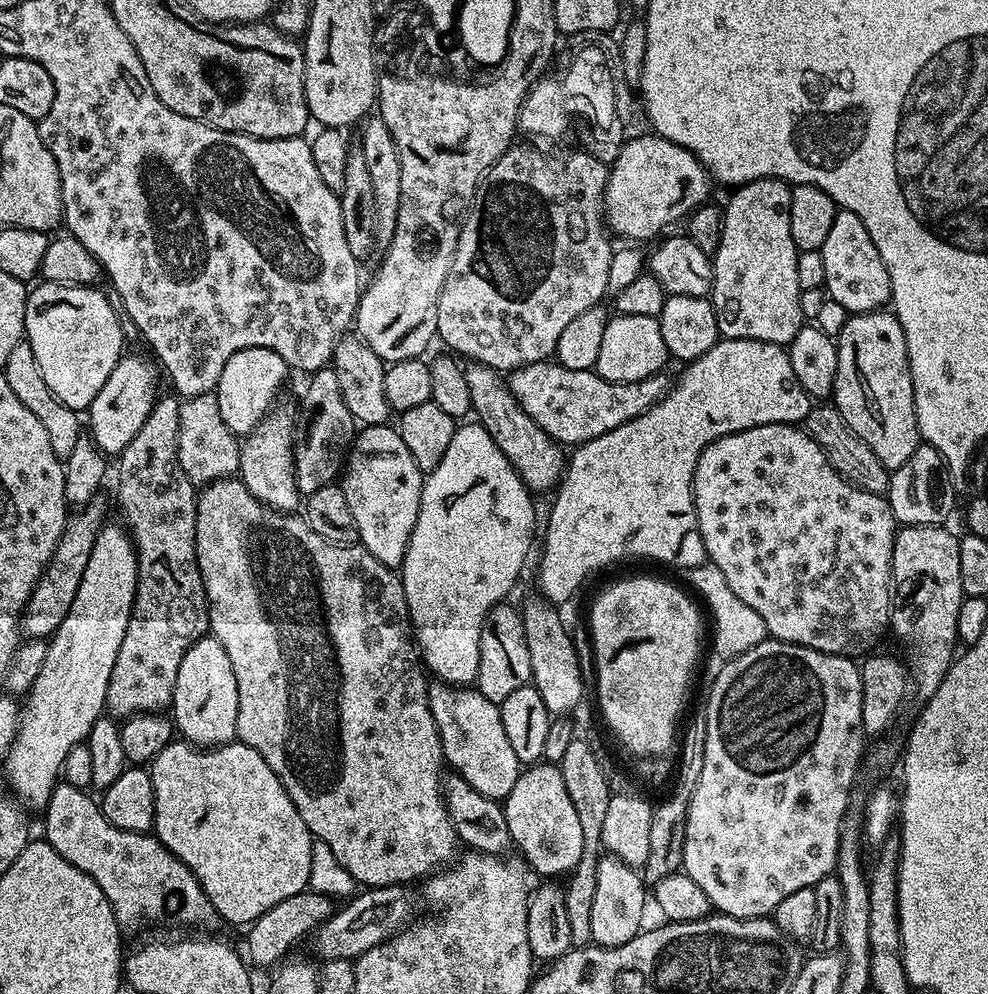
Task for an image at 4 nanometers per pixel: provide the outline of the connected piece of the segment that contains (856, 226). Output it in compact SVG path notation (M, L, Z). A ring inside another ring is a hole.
M837 211L834 226L830 226L830 234L826 234L826 242L818 251L826 266L824 288L827 299L846 306L850 314L874 312L891 301L892 287L886 262L882 262L882 254L878 254L878 246L874 246L874 238L870 238L858 214Z

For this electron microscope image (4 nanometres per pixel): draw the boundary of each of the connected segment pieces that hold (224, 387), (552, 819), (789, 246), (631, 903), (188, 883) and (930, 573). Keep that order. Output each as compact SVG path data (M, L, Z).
M247 348L238 350L238 354L230 354L230 362L222 366L222 378L218 378L215 390L222 420L229 430L240 438L254 431L277 403L276 395L288 375L290 369L287 362L274 350Z
M537 762L525 767L520 773L518 782L514 782L514 790L502 801L506 826L512 835L512 843L518 849L533 873L544 875L544 878L560 878L563 874L571 873L577 862L582 858L583 836L578 813L570 802L569 791L566 790L565 779L562 778L559 767L555 763Z
M778 179L755 180L749 184L741 184L735 189L736 192L728 200L728 205L723 205L724 229L718 250L712 256L712 291L710 299L714 306L714 314L718 318L718 330L721 337L726 340L757 340L758 342L770 342L787 346L792 343L792 339L798 334L798 330L805 327L806 321L802 314L800 305L800 293L802 291L798 282L798 250L794 246L794 238L790 234L790 198L792 188L785 181Z
M601 855L597 864L596 894L590 917L591 941L597 947L617 948L634 938L643 927L646 886L641 875L616 856Z
M63 782L57 783L48 804L42 809L42 836L51 848L58 850L58 854L66 858L66 862L70 862L70 866L78 866L78 870L98 882L102 894L106 894L114 910L114 918L125 933L136 932L147 924L160 924L163 920L168 924L181 924L184 928L192 928L195 924L204 924L208 919L213 919L212 903L206 898L198 878L173 852L168 851L163 842L147 832L118 830L106 819L99 803L95 799L91 800L88 795L85 789Z
M931 524L901 527L894 538L892 551L894 587L890 628L908 647L906 667L915 691L916 688L920 691L924 702L931 698L938 686L942 686L942 678L946 678L953 662L958 648L958 610L966 599L962 590L962 566L958 562L960 536L946 529Z

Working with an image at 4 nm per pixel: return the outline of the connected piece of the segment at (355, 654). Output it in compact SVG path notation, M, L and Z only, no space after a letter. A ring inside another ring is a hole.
M238 478L216 480L199 489L196 498L196 557L208 599L208 627L211 635L222 642L222 650L226 650L229 656L230 666L234 666L234 678L238 682L236 740L258 750L258 754L266 758L266 766L278 774L286 794L290 794L294 806L298 806L302 822L306 822L315 839L326 842L326 846L334 850L338 862L350 870L357 885L368 888L404 886L409 883L407 880L420 882L443 869L457 855L458 837L454 826L448 821L448 811L444 805L440 772L440 767L446 764L444 747L434 714L430 714L429 681L424 680L426 672L412 634L404 583L399 575L378 562L378 558L374 558L374 554L367 552L363 546L335 544L322 538L322 534L309 526L303 515L285 514L269 508L254 498L254 494L250 494L250 490L246 490Z

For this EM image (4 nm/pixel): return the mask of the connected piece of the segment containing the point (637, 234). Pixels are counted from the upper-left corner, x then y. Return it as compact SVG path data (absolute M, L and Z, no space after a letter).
M655 134L636 136L620 147L620 153L611 161L608 173L608 185L604 191L604 214L606 224L613 233L625 236L625 241L640 242L659 234L663 228L671 226L675 220L683 221L685 217L696 211L709 199L708 184L710 177L704 171L699 158L690 150L670 142Z

